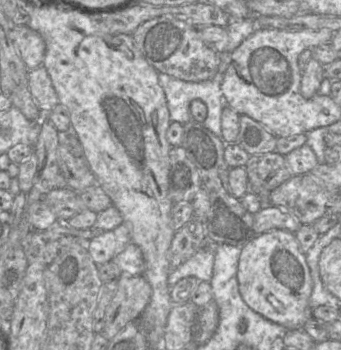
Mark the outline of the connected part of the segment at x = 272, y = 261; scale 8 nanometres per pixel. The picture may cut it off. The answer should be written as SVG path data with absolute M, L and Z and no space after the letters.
M273 229L256 235L242 248L238 261L237 281L239 293L246 305L265 319L285 327L287 330L302 330L304 324L312 317L310 296L313 281L305 254L300 250L294 233Z

